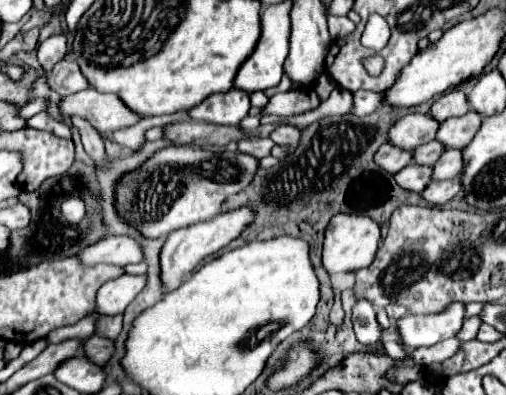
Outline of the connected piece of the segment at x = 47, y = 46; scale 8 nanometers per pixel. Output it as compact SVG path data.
M64 34L50 36L48 40L44 40L38 46L38 62L44 68L44 72L50 72L52 66L62 60L64 52L66 52L66 36Z

